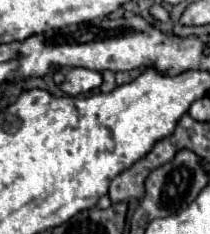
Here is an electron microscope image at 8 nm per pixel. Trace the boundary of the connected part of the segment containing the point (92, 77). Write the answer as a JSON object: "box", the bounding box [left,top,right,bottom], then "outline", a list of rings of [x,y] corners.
{"box":[60,69,102,95],"outline":[[[68,69],[64,81],[60,83],[60,89],[66,95],[80,95],[80,93],[88,93],[92,89],[98,89],[102,83],[102,75],[98,71],[90,71],[90,69]]]}

